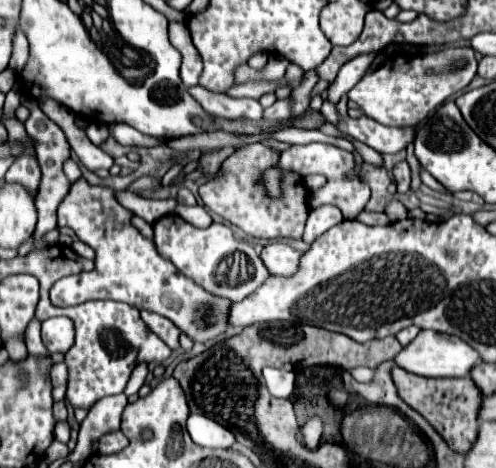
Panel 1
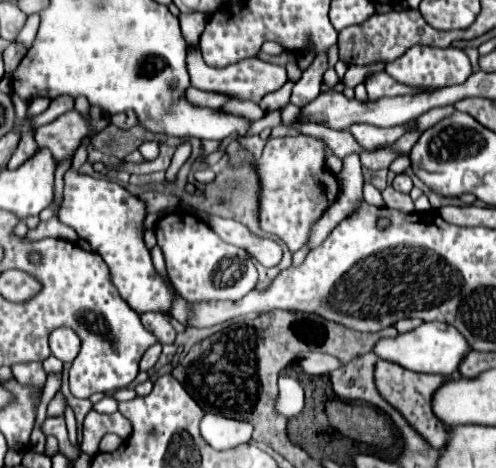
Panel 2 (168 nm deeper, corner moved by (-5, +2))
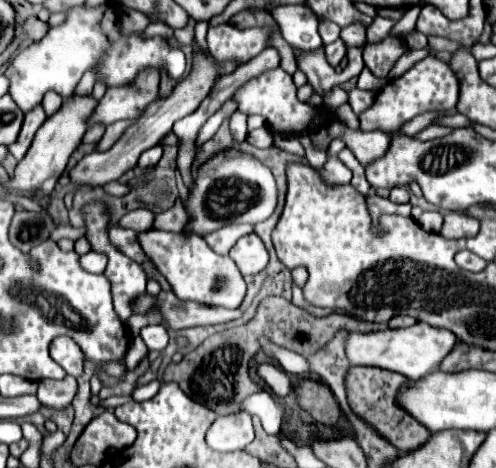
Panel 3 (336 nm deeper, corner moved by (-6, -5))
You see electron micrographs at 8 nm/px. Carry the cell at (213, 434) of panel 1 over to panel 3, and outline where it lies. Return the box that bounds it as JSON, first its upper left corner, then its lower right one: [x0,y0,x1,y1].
[206,412,254,452]

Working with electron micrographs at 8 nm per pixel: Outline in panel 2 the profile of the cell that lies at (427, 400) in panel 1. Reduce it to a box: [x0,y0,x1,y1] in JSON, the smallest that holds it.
[373,359,447,449]

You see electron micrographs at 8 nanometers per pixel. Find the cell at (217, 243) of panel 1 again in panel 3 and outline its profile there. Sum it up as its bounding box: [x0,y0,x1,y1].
[138,230,246,308]

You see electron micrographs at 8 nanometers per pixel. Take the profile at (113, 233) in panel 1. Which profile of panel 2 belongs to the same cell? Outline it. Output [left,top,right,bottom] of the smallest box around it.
[59,169,173,315]

